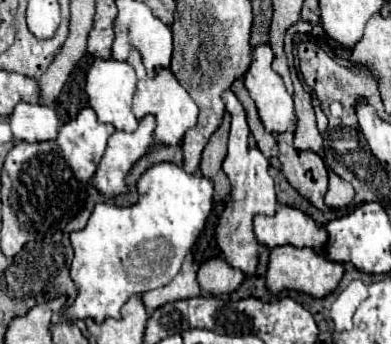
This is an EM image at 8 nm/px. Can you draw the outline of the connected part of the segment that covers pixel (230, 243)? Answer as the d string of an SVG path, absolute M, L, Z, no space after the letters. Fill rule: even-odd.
M231 90L223 92L223 102L227 112L231 114L231 136L229 136L229 154L223 162L223 172L231 180L231 196L217 224L217 244L225 256L225 260L243 270L247 276L257 268L257 250L259 242L253 232L253 216L255 214L275 214L277 198L275 184L269 174L269 160L263 156L259 148L249 148L249 126L245 120L245 110L235 98Z

